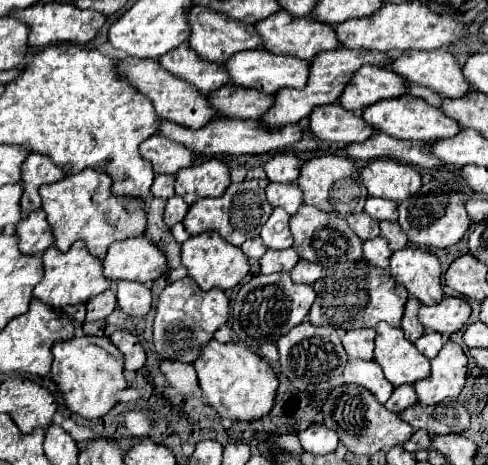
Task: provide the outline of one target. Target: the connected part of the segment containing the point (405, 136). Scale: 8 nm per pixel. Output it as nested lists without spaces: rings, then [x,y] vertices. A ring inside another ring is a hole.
[[[399,96],[399,98],[387,98],[383,102],[377,102],[375,106],[367,106],[367,110],[361,112],[365,122],[375,126],[377,132],[385,132],[399,140],[419,140],[419,142],[433,142],[437,138],[451,138],[459,132],[459,124],[445,116],[439,108],[427,104],[423,98],[413,96]]]

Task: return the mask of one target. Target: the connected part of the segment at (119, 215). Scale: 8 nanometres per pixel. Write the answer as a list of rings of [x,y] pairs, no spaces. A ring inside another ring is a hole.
[[[85,168],[77,174],[65,176],[59,182],[41,186],[39,194],[43,200],[43,210],[47,212],[55,246],[63,252],[67,252],[75,240],[83,240],[95,258],[103,258],[113,242],[141,236],[145,230],[145,204],[135,198],[111,194],[111,178],[103,172]]]

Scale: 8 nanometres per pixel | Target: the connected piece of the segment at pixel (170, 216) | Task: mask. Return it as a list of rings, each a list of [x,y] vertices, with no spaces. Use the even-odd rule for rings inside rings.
[[[179,196],[169,198],[167,206],[165,206],[165,222],[167,222],[167,226],[173,228],[177,222],[183,222],[187,210],[189,210],[189,206]]]

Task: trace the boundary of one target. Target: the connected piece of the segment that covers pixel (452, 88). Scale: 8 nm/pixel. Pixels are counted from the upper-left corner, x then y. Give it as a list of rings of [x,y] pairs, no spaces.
[[[445,48],[431,52],[403,52],[393,60],[391,70],[413,84],[435,90],[443,98],[461,98],[469,90],[459,64]]]

